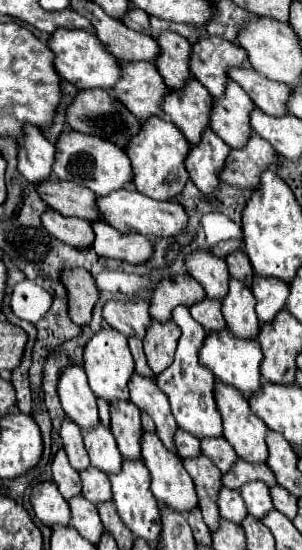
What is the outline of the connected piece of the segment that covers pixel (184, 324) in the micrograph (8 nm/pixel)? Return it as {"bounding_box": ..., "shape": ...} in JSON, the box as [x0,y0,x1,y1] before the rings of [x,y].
{"bounding_box":[157,306,223,440],"shape":[[[177,306],[173,310],[173,320],[181,328],[181,338],[179,338],[179,346],[175,352],[175,360],[167,370],[163,370],[157,376],[157,386],[169,398],[171,412],[173,412],[181,430],[193,434],[199,440],[221,438],[223,436],[223,422],[221,422],[217,402],[215,402],[215,394],[213,394],[215,378],[213,378],[211,370],[207,370],[205,366],[199,364],[199,350],[205,342],[207,332],[191,318],[187,306]]]}

